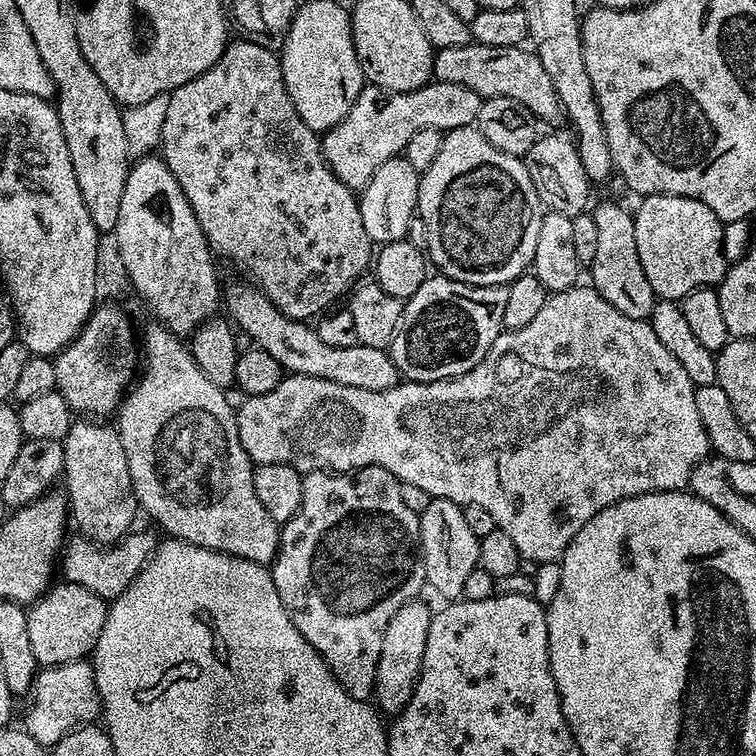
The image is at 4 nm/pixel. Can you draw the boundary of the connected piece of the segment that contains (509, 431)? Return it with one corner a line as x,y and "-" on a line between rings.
577,286
564,292
551,293
542,310
538,310
537,316
526,326
501,331
494,346
490,346
486,358
482,358
474,370
466,370
466,374
425,384
401,382
390,390
381,392
358,390
354,386
342,386
338,382
313,376
288,374
267,394
247,397
243,401
245,404
236,412
236,425
242,450
246,450
253,465
285,464
302,474
348,474
355,469
377,464
390,470
390,474
405,484
422,486
422,490
426,490
435,499
452,500
461,506
483,506
494,518
496,527
510,534
514,546
518,546
525,561
556,562
570,546
574,534
578,534
578,530
582,530
582,526
590,522
594,514
606,510
606,506
647,492
674,492
688,488
688,479
694,466
698,466
710,452
706,426
702,426
702,414
698,414
696,389
697,386
693,384
682,363
662,344
648,320
626,318
626,314
614,310
606,298
598,295
595,288

